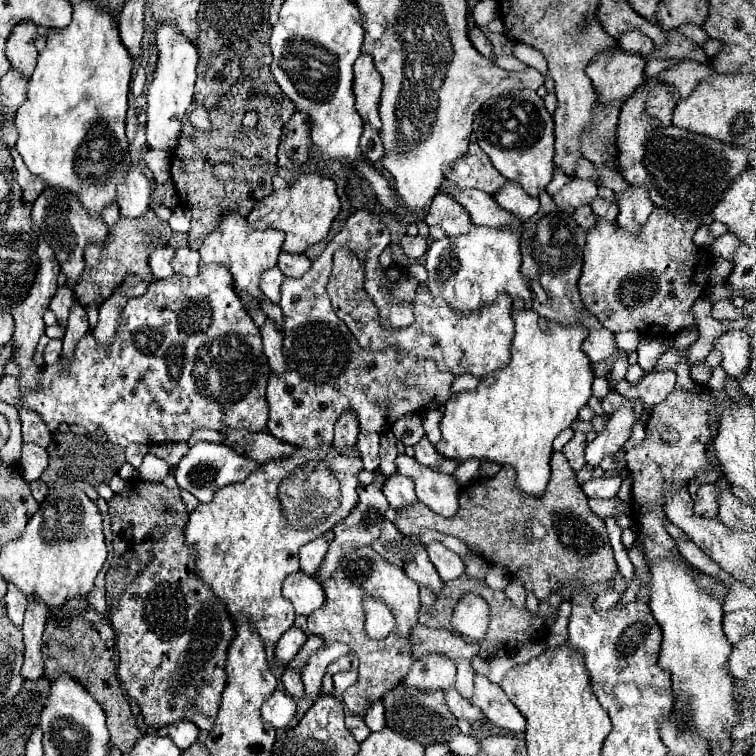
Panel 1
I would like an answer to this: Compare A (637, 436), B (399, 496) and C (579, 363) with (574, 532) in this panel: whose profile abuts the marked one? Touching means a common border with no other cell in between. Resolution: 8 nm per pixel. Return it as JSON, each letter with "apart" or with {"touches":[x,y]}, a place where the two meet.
{"A":"apart","B":{"touches":[407,505]},"C":{"touches":[524,491]}}

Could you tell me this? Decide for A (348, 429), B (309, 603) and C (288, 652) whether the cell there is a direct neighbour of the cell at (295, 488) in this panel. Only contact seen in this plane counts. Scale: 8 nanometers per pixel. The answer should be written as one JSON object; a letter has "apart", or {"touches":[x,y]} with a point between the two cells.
{"A":{"touches":[341,448]},"B":{"touches":[283,592]},"C":{"touches":[283,634]}}

